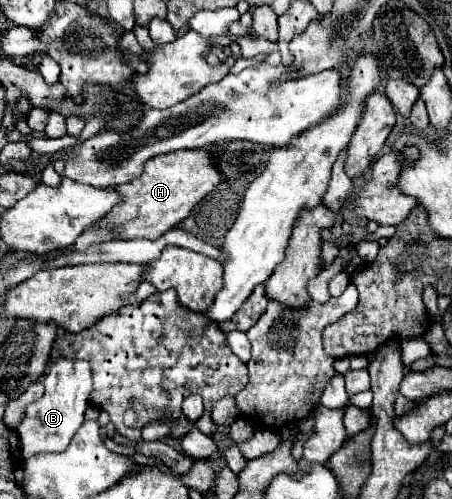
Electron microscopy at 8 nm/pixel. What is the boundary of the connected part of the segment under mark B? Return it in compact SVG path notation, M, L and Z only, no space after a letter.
M58 357L58 361L52 361L48 365L44 381L44 397L26 407L26 417L16 430L24 457L32 457L36 453L64 451L84 421L84 411L88 407L88 397L92 393L92 369L90 365L84 365L84 361L78 359Z

